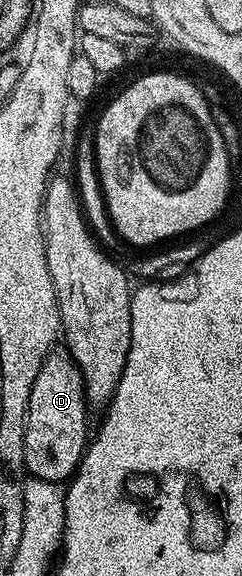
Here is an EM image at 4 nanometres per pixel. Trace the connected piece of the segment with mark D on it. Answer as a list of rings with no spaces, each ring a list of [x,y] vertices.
[[[55,346],[40,365],[40,373],[36,373],[36,381],[32,385],[30,394],[30,409],[26,424],[26,440],[24,441],[24,453],[26,454],[26,469],[33,478],[62,483],[69,480],[78,470],[78,463],[86,454],[88,446],[88,431],[86,435],[86,390],[84,389],[84,377],[65,346]]]

